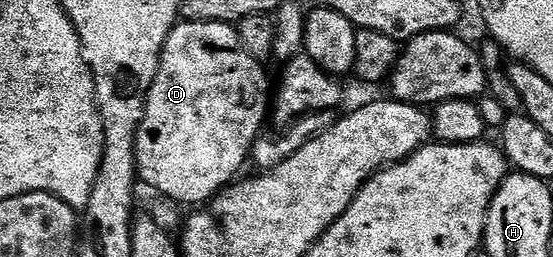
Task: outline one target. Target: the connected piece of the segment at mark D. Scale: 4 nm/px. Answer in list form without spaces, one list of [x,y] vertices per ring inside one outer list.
[[[217,20],[176,23],[160,51],[157,78],[151,80],[143,117],[135,130],[138,179],[156,188],[160,197],[176,200],[181,206],[203,206],[218,196],[240,175],[238,172],[246,160],[248,163],[255,142],[264,131],[263,119],[269,116],[269,88],[267,92],[267,72],[263,68],[266,67],[241,46],[239,33],[230,23]]]

